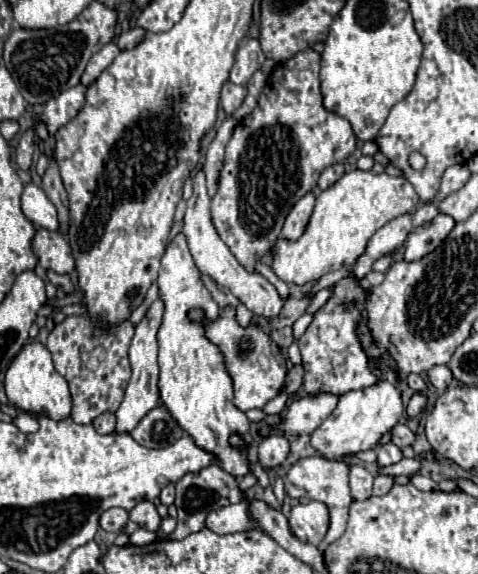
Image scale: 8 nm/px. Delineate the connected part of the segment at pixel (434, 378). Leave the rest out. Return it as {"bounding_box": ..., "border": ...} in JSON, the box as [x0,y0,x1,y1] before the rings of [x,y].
{"bounding_box":[428,366,454,392],"border":[[[434,366],[434,368],[428,370],[428,382],[430,382],[436,390],[440,390],[440,392],[444,392],[444,390],[450,386],[452,380],[454,380],[454,378],[452,378],[448,366]]]}

